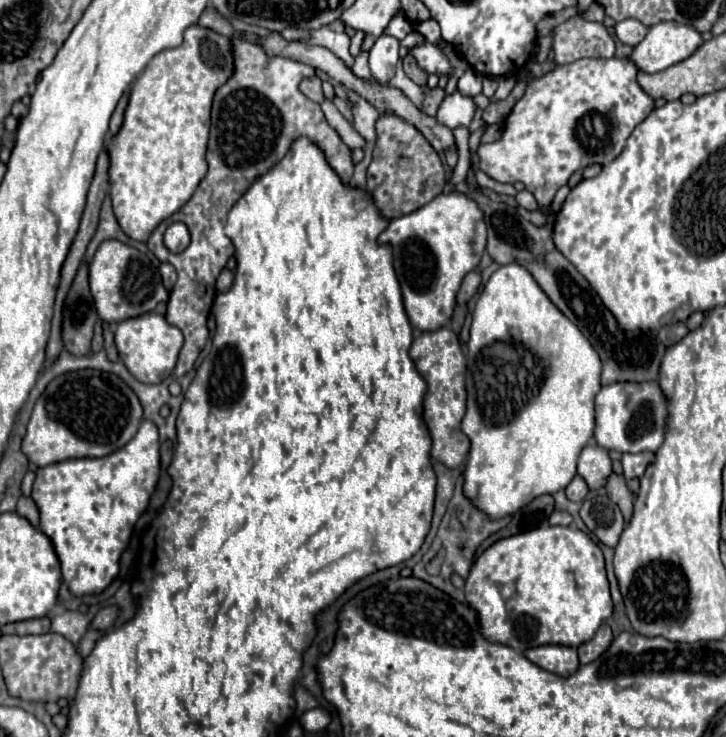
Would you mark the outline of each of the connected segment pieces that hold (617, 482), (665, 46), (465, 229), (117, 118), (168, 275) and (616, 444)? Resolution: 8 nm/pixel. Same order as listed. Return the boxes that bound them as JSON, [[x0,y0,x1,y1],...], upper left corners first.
[[606,472,634,522],[628,22,702,74],[378,192,486,332],[110,92,128,134],[160,264,176,290],[596,382,666,452]]

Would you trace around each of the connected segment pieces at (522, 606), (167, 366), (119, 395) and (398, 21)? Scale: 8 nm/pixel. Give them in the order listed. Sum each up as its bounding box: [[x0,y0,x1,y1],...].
[[464,526,612,654],[114,312,184,384],[22,370,142,466],[384,16,414,40]]

